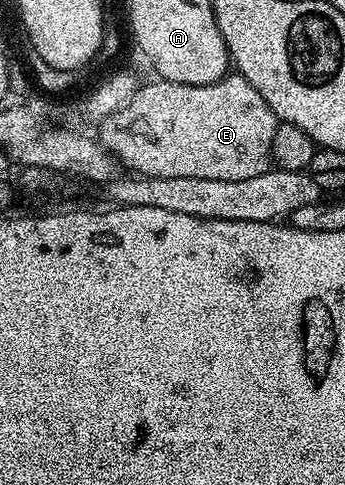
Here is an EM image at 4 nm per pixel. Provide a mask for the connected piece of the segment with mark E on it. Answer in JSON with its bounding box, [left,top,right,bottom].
[96,72,279,180]

